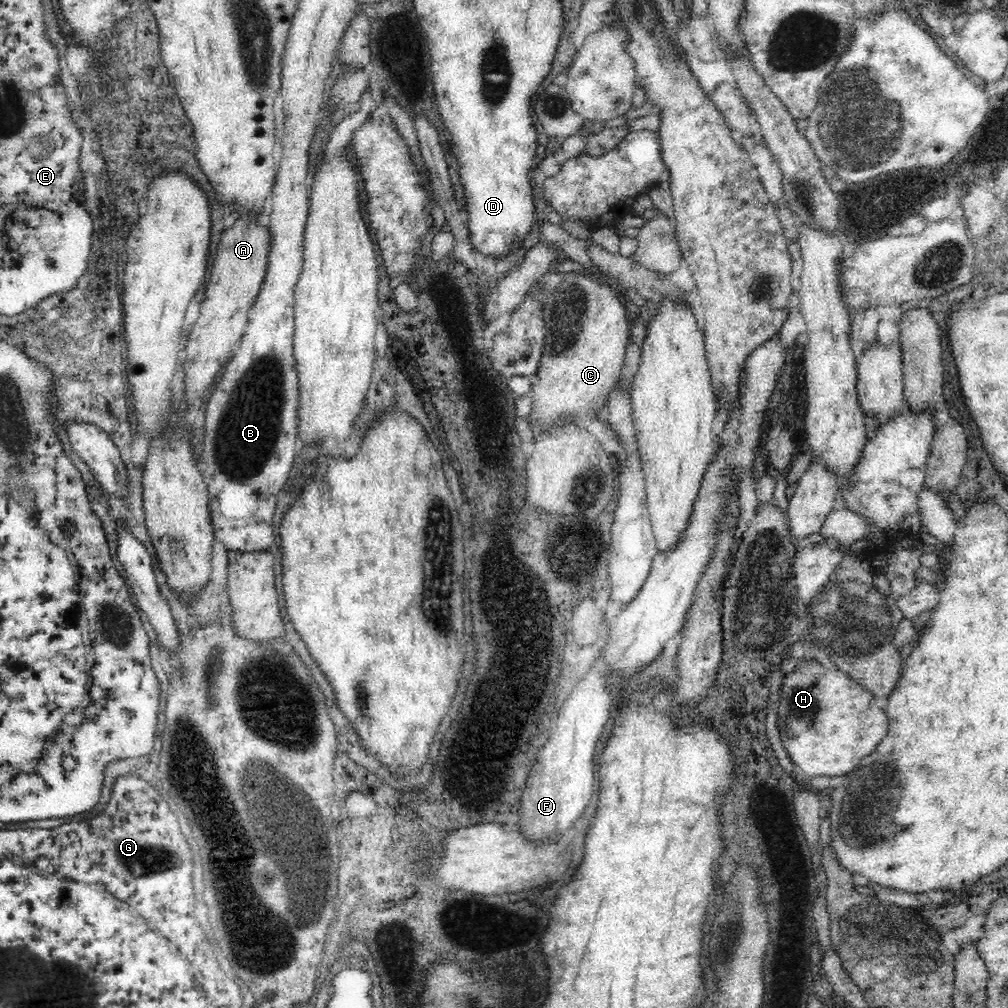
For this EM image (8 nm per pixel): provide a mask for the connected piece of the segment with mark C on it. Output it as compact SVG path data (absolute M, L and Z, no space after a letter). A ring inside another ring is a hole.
M578 270L570 271L556 290L547 292L543 305L546 338L542 360L529 393L531 404L530 416L527 417L536 433L552 425L553 418L559 414L567 414L581 425L584 418L596 417L621 375L628 344L631 342L629 312L626 312L620 288L610 278L600 274L578 274Z

